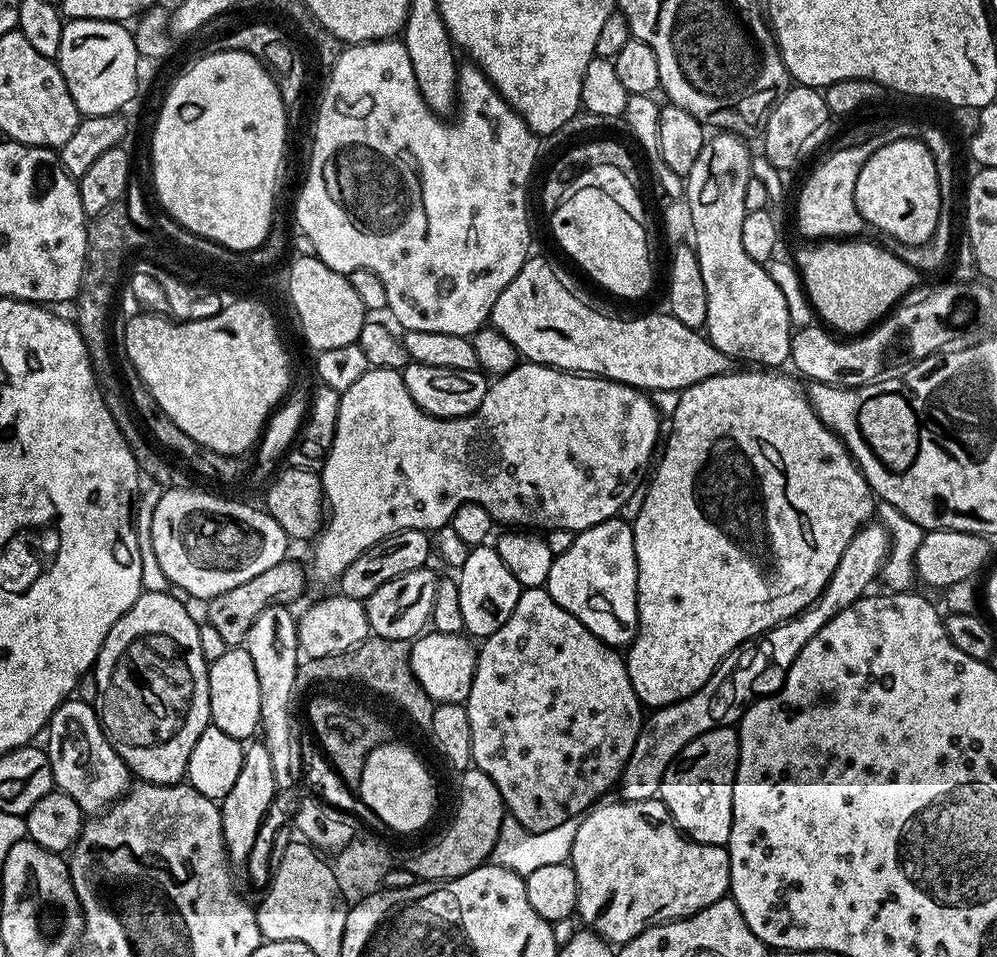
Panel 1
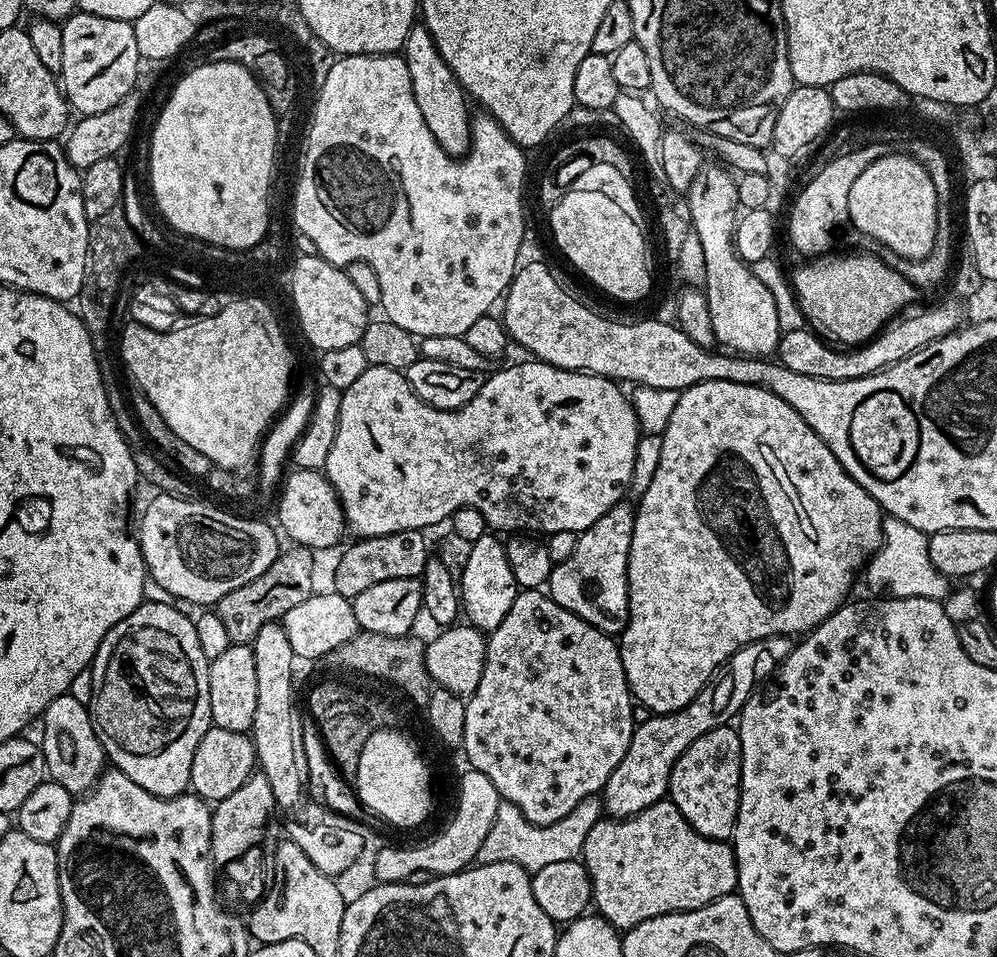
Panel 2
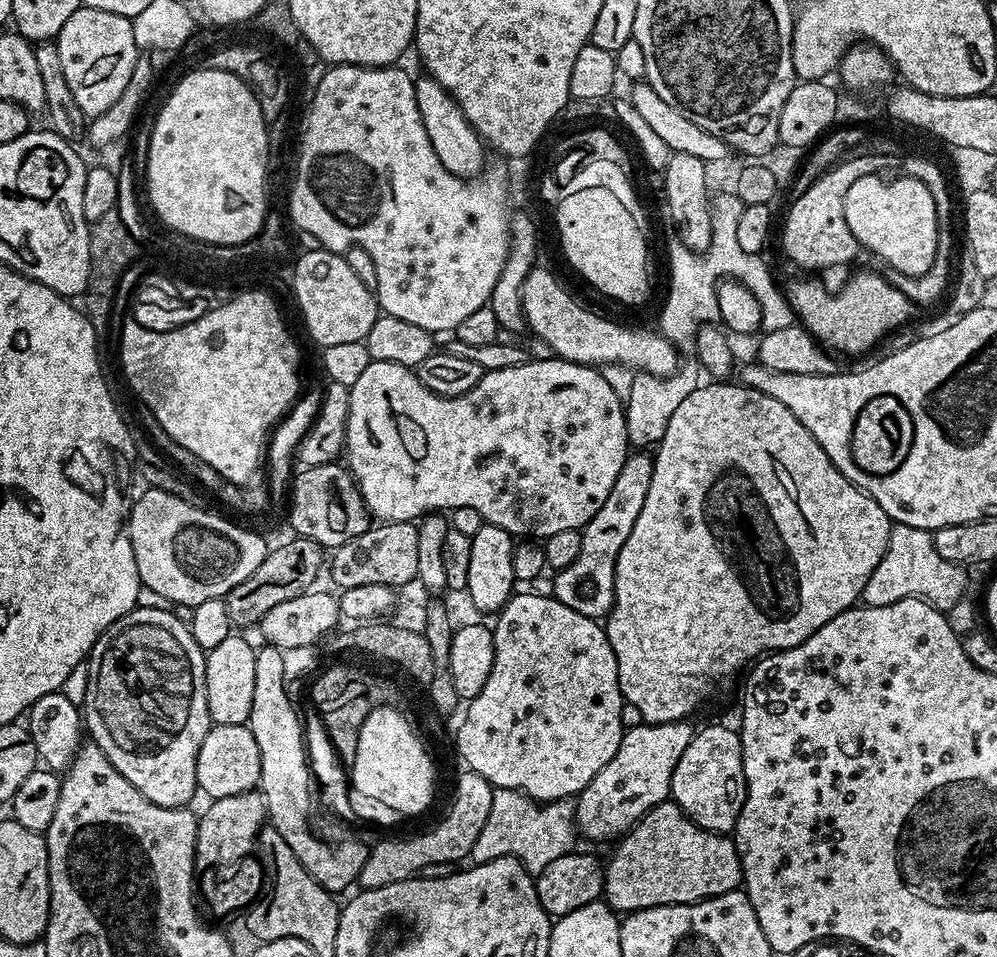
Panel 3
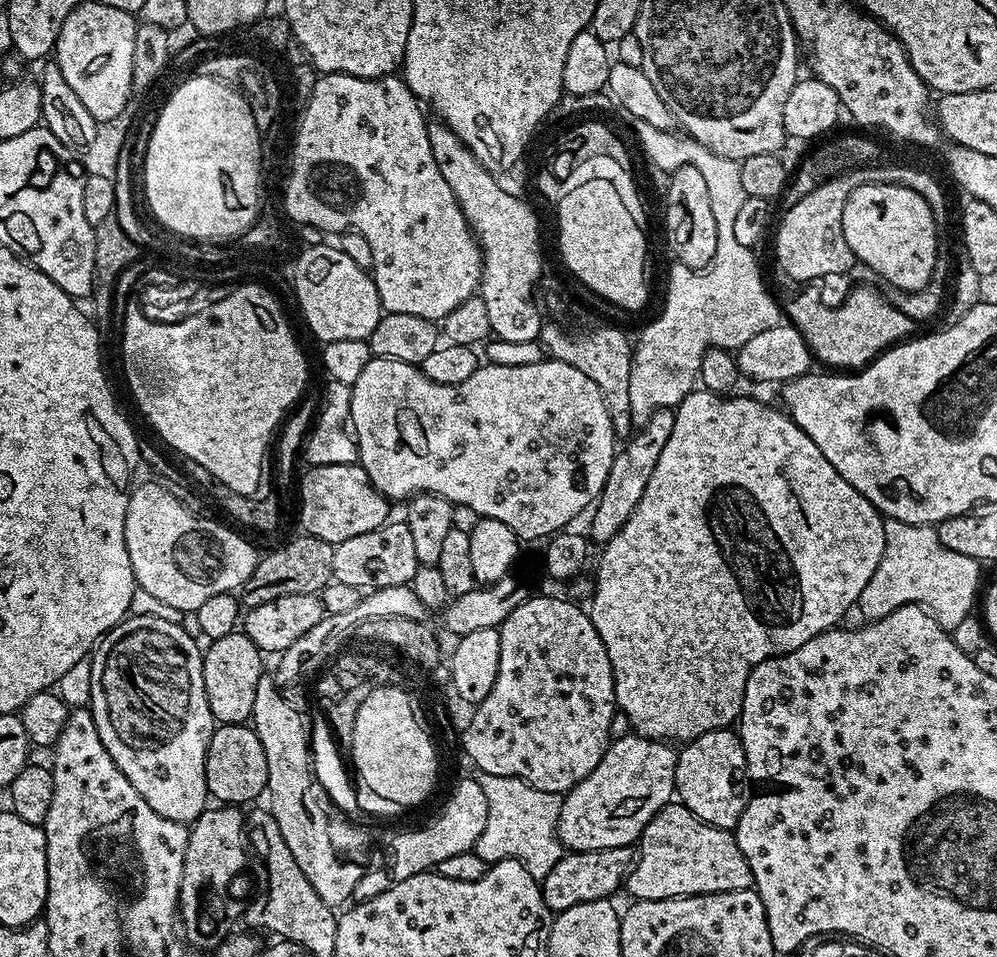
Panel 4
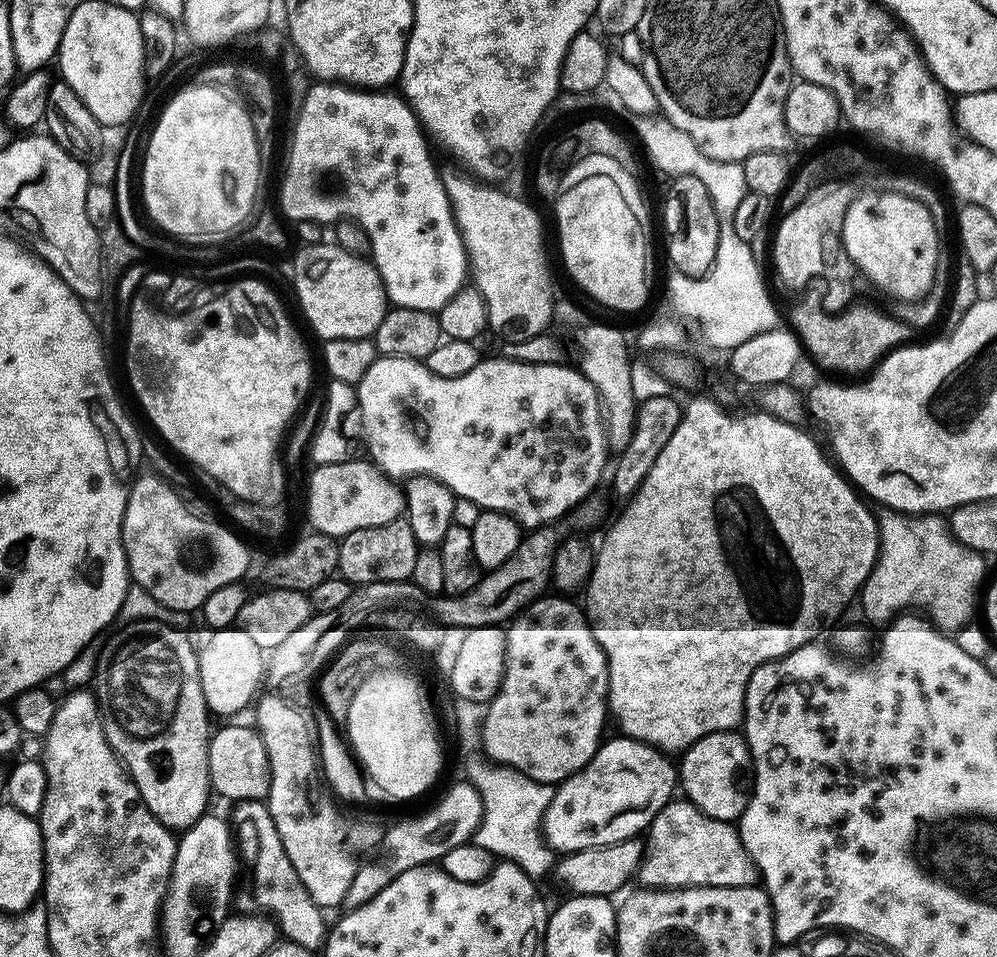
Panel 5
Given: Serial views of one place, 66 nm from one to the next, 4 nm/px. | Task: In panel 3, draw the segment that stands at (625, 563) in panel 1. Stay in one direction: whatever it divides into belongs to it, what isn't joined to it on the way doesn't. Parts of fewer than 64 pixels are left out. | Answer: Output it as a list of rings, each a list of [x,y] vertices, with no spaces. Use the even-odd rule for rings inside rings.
[[[646,454],[628,455],[622,470],[618,472],[618,482],[614,482],[614,490],[610,490],[598,514],[594,514],[594,518],[590,518],[590,522],[582,529],[582,550],[578,558],[570,566],[555,573],[556,581],[550,588],[551,595],[558,602],[595,621],[607,617],[612,610],[618,554],[626,538],[630,538],[630,530],[634,530],[638,514],[642,514],[642,502],[646,502],[646,490],[650,490],[653,457],[642,455]]]

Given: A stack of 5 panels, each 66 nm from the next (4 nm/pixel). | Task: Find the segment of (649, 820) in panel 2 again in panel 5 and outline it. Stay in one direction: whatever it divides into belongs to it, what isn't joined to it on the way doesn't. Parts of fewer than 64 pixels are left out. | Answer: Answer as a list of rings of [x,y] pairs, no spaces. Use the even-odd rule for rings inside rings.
[[[669,802],[664,810],[652,819],[646,832],[648,855],[644,858],[638,880],[645,889],[649,888],[681,888],[695,886],[697,888],[750,888],[757,883],[756,863],[750,858],[746,846],[742,842],[735,823],[720,821],[708,817],[691,802],[676,804]]]

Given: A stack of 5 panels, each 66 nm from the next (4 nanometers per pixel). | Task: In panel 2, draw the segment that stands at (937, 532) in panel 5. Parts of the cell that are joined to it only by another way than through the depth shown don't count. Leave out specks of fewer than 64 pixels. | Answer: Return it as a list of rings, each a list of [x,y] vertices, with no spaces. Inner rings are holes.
[[[895,518],[885,519],[884,543],[867,561],[863,576],[865,582],[868,583],[869,590],[872,591],[869,593],[887,594],[892,598],[917,596],[918,598],[943,601],[950,592],[949,577],[943,576],[932,561],[929,533]]]

